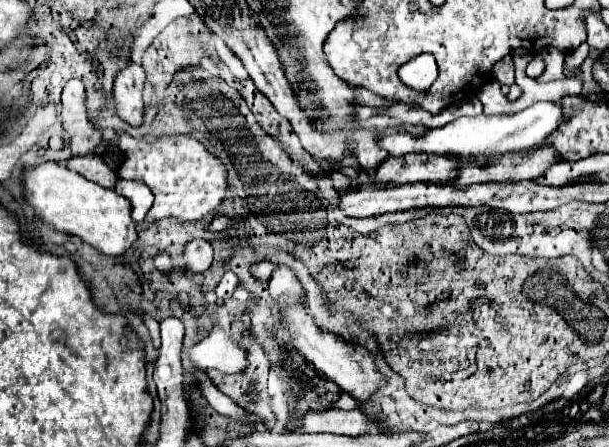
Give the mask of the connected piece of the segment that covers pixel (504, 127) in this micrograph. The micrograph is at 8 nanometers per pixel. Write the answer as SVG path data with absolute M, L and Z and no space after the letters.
M539 102L531 108L513 114L513 116L475 116L475 118L459 118L443 128L429 130L421 138L411 138L409 134L393 134L381 140L381 148L385 148L391 156L403 156L409 152L433 152L433 154L451 154L461 160L471 160L471 156L503 156L507 152L523 152L539 146L553 130L559 128L563 118L563 108L555 102Z

